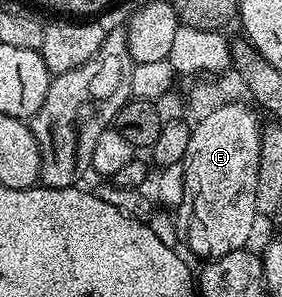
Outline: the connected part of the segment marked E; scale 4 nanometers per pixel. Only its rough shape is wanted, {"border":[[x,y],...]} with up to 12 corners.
{"border":[[258,111],[202,113],[183,159],[201,260],[250,244],[259,221]]}

